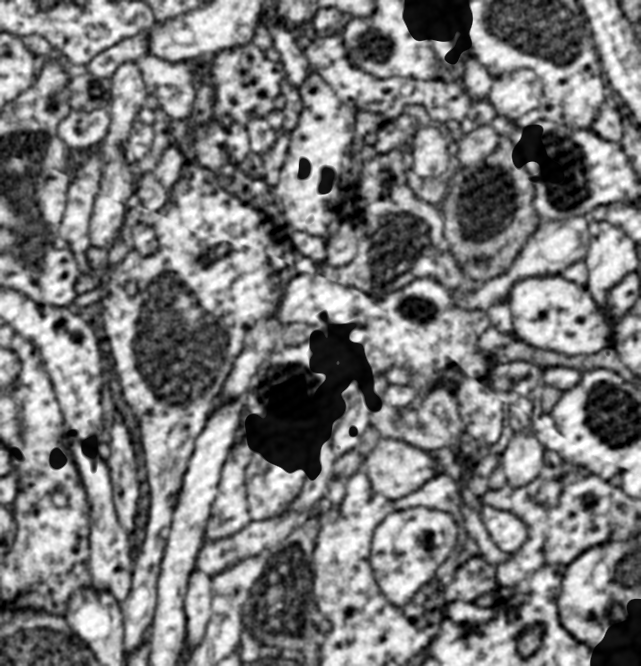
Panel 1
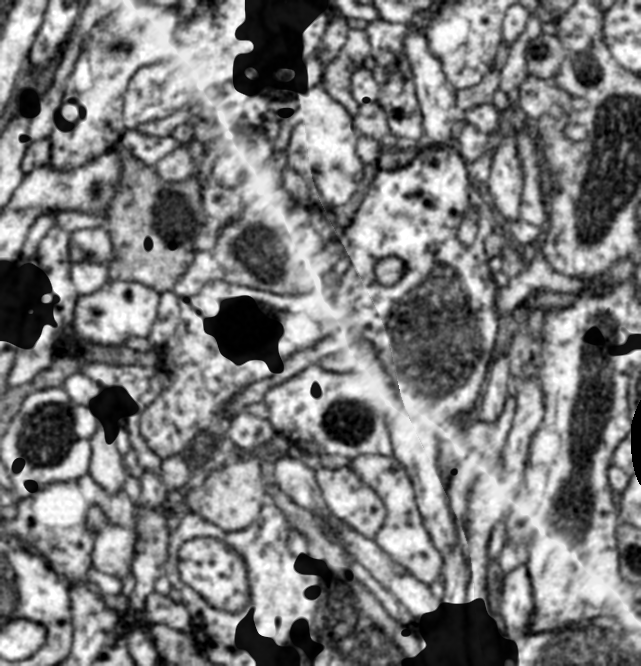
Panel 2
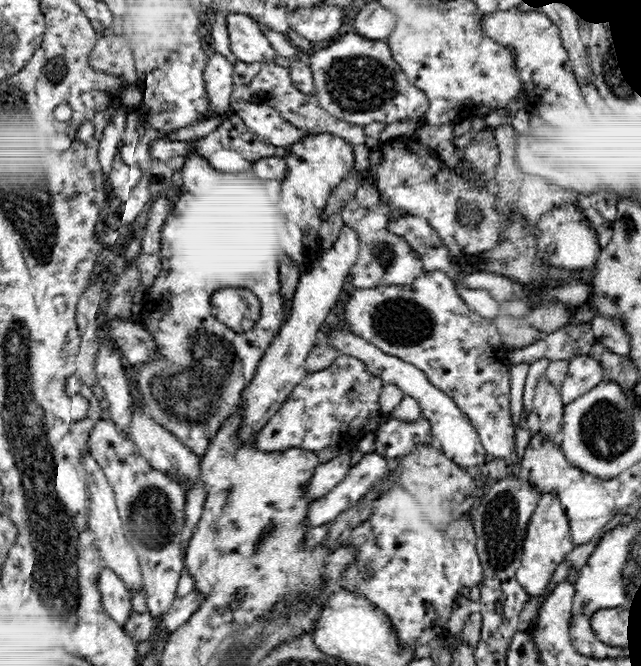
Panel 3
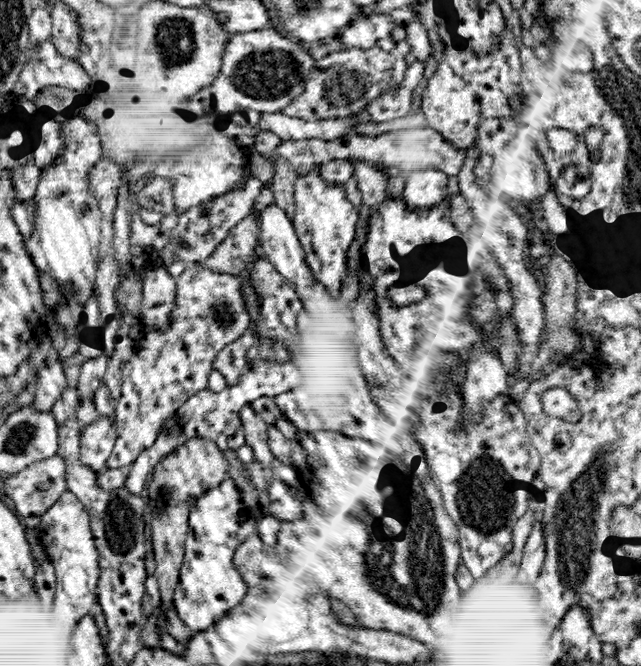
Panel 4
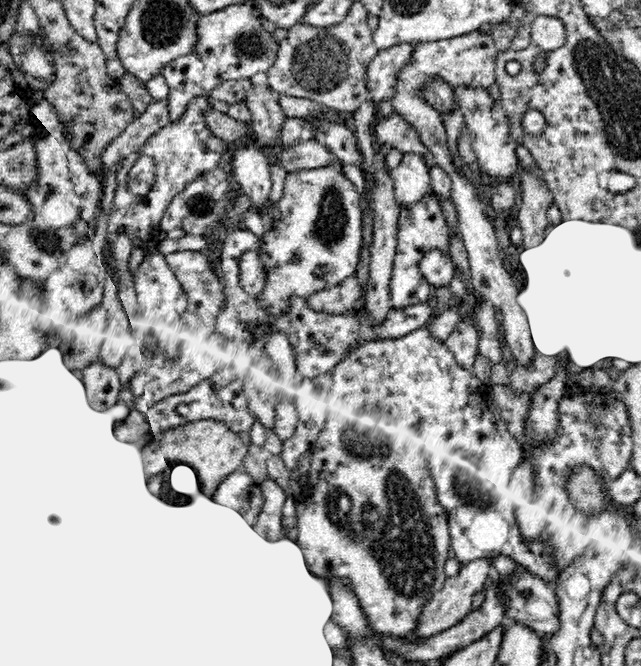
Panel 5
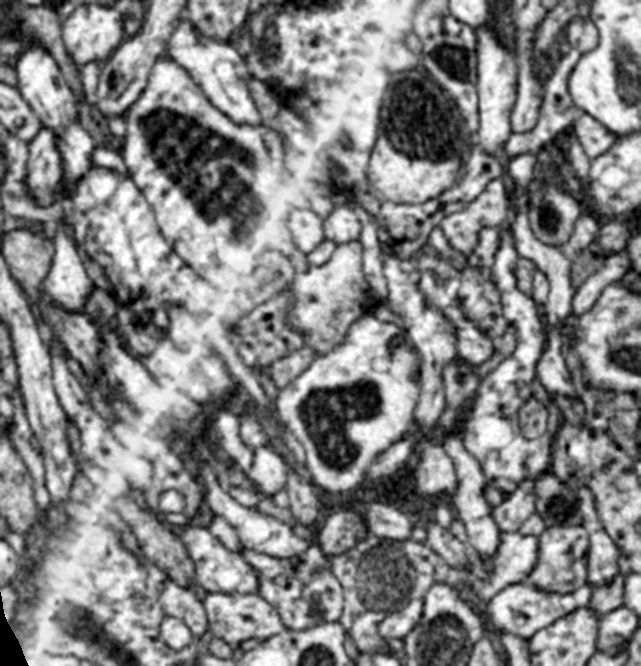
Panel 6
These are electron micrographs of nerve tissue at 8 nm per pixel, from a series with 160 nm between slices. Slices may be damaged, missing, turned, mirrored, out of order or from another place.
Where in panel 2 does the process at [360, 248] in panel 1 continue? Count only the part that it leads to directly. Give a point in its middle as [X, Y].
[263, 250]

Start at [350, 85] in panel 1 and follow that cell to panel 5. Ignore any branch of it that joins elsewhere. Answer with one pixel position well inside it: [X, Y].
[230, 44]

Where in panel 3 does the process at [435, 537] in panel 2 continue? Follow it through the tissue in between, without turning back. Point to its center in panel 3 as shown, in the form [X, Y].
[282, 366]

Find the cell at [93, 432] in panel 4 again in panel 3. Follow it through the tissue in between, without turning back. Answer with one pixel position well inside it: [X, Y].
[588, 504]

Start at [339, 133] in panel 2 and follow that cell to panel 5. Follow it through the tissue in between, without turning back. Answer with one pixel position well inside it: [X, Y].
[315, 242]

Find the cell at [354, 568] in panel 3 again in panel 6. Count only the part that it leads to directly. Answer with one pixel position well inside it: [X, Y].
[360, 121]

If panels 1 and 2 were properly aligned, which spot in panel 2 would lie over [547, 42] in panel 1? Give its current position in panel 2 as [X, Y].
[117, 57]

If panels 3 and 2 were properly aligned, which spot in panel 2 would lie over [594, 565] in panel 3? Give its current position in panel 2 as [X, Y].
[44, 573]

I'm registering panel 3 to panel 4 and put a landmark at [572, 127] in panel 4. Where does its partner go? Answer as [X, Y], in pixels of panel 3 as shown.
[85, 112]

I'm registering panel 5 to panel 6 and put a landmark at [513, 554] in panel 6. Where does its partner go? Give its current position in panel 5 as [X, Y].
[186, 46]

